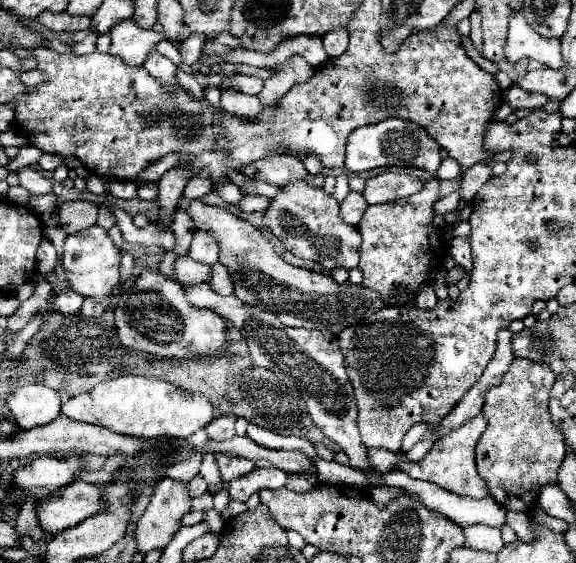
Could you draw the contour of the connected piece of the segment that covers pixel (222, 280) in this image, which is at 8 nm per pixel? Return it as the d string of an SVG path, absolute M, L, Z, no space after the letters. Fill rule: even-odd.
M213 264L213 274L209 278L209 282L215 286L215 290L223 296L229 296L235 292L235 286L233 286L233 278L227 270L227 266L223 264Z

